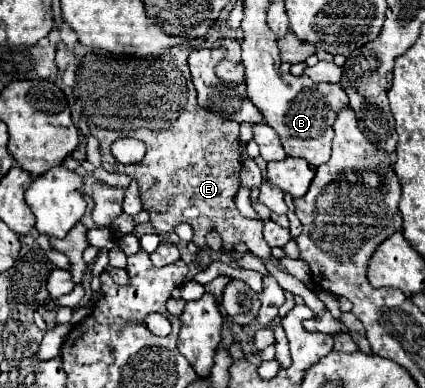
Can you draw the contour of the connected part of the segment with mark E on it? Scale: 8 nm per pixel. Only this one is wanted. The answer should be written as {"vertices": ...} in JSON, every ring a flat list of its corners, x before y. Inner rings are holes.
{"vertices":[[190,39,170,47,166,51,150,53,148,57,114,55,114,53,108,53,102,49,84,47,80,43,76,45,76,51,82,57,80,57,80,63,76,69,74,93,82,105,82,119,86,119,90,133,100,141,102,167,110,173,126,173,128,177,138,181,142,209,150,213,150,223,158,233,170,233,178,223,188,223,194,229,194,243,204,251,210,251,204,243,204,235,212,229,218,231,220,237,224,239,226,251,232,251,238,241,244,241,248,245,250,253,254,253,256,257,260,257,264,261,266,269,270,271,270,275,276,277,278,285,284,291,290,291,292,295,302,297,302,301,306,305,310,305,310,309,314,313,324,313,324,309,326,309,324,303,302,281,298,281,296,277,290,277,288,273,278,271,276,259,270,253,270,245,264,241,262,223,256,223,256,221,242,217,240,211,236,209,234,197,240,187,240,171,242,171,240,141,238,141,240,125,230,119,218,117,214,113,206,113,206,111,202,111,202,107,198,107,194,85,190,81,188,61,186,61,192,49,194,47,192,47],[104,137,136,137,146,145,146,155,136,165,122,165,114,159,114,155,110,151,110,143,106,145]]}

